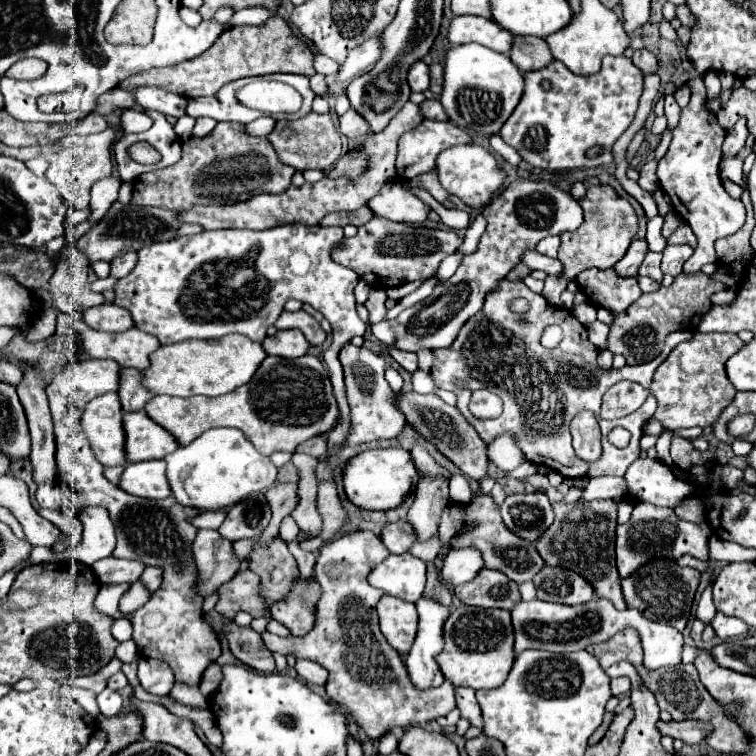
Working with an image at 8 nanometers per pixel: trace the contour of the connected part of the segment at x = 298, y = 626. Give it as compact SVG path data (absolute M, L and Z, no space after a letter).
M299 576L295 578L287 598L271 606L273 618L285 624L293 636L305 636L309 630L313 630L319 598L321 598L321 586L315 580L315 576L309 578Z

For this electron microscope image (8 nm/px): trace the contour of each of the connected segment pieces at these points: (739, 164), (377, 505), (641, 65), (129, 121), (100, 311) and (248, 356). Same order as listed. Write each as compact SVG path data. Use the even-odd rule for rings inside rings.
M733 156L733 158L725 158L721 162L721 178L727 178L727 180L733 180L737 184L743 182L743 158L741 156Z
M377 448L377 450L365 450L357 456L353 456L347 466L343 468L343 488L355 506L363 510L389 510L397 508L411 492L413 484L417 480L417 468L413 464L413 458L403 448Z
M635 50L635 54L633 54L633 64L635 64L643 74L657 72L657 58L655 58L655 54L649 52L649 50Z
M133 108L123 109L120 119L120 128L126 134L147 131L153 125L153 120L146 113Z
M101 304L101 306L93 306L87 308L83 312L83 320L87 322L87 326L101 330L101 332L121 332L127 328L133 328L133 320L131 314L115 304Z
M227 334L219 340L183 340L177 344L163 344L149 356L151 362L149 368L141 372L143 386L153 394L167 394L167 396L197 396L197 394L221 396L249 382L265 356L267 354L263 352L263 346L259 342L251 342L247 336L239 336L239 334Z

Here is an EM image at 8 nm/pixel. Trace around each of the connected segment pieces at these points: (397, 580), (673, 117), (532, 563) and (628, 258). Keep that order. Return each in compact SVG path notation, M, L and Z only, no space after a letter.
M389 554L381 564L377 564L367 582L389 596L397 596L407 602L417 602L425 588L425 562L407 554Z
M673 94L665 96L665 118L667 118L667 130L673 130L677 126L677 120L679 120L679 112L681 108L677 106Z
M477 494L469 504L465 504L465 524L471 528L453 540L453 548L477 548L481 552L485 568L499 570L517 584L533 580L533 576L543 568L543 560L537 554L535 546L503 526L499 506L489 494Z
M633 240L627 254L613 266L613 270L617 272L617 276L621 278L633 278L643 262L647 254L647 242L641 242L641 240Z

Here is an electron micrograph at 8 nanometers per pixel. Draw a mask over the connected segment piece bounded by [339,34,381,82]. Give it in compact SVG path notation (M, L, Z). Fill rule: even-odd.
M381 34L369 38L367 42L351 50L345 64L339 68L341 70L339 82L351 82L355 76L361 76L367 70L371 70L379 60L379 54L381 54Z

